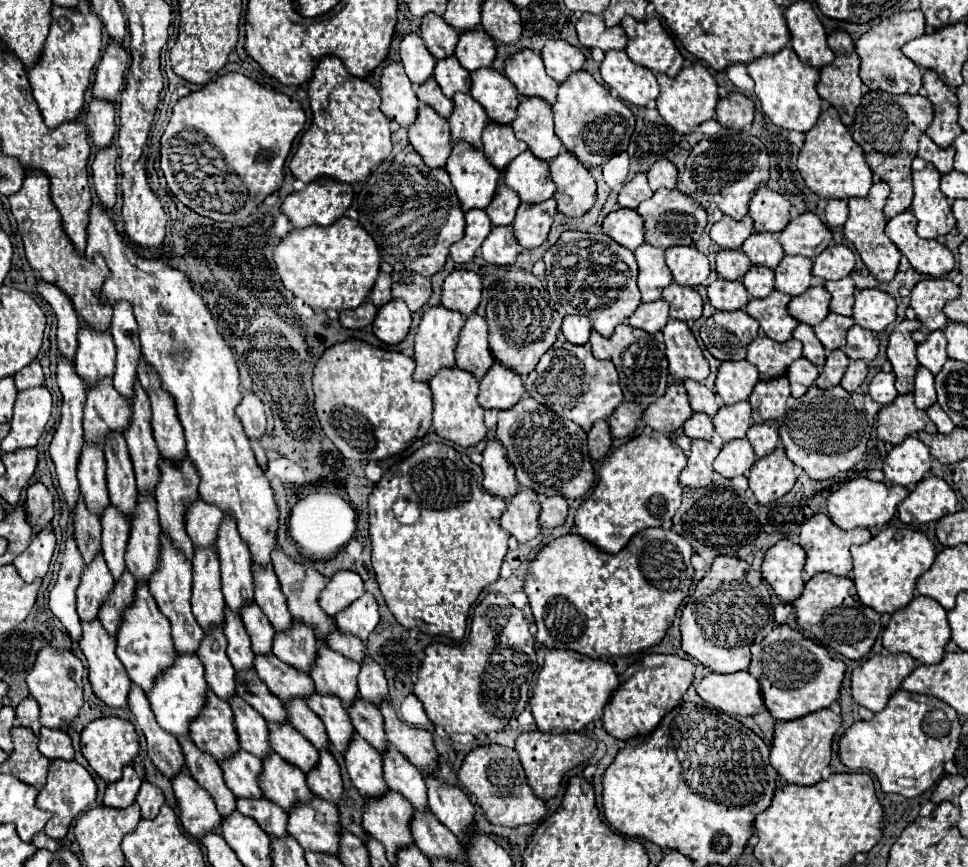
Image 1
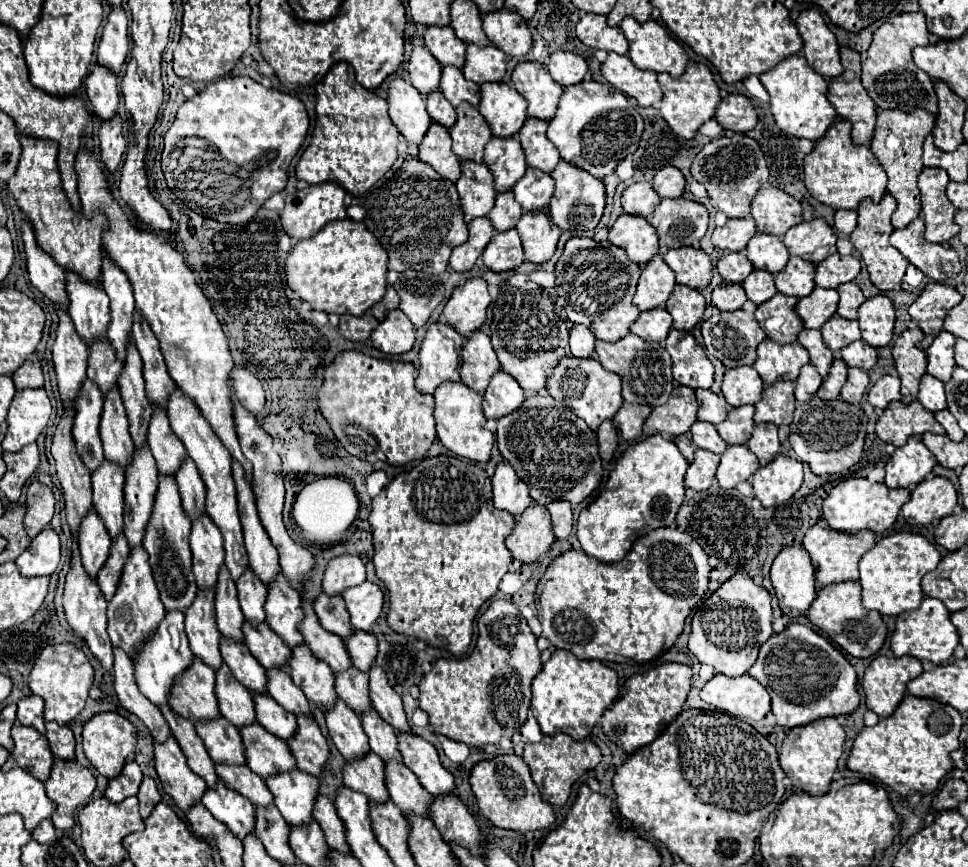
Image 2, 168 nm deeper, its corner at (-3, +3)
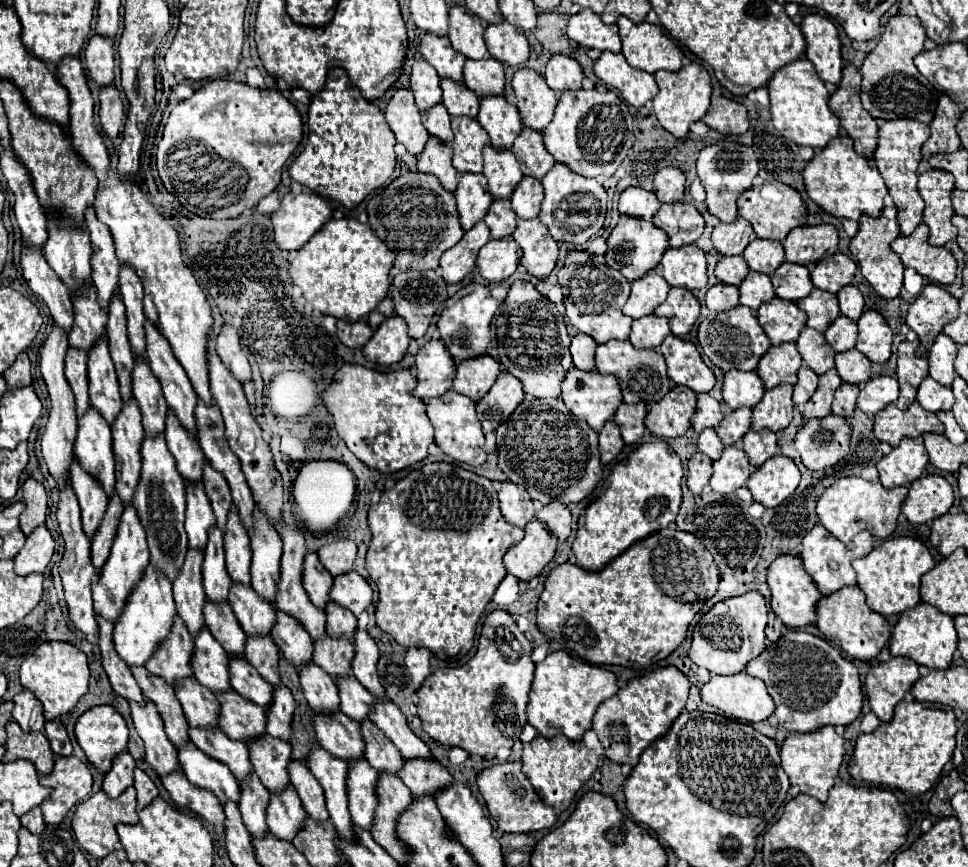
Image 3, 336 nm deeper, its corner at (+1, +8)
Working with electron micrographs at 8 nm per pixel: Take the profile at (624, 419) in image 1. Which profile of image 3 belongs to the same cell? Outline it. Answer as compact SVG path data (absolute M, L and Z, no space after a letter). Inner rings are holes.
M623 403L623 405L619 405L613 421L619 425L621 437L627 445L635 445L641 441L641 437L645 433L645 425L643 425L645 415L647 415L645 403L637 403L637 405Z

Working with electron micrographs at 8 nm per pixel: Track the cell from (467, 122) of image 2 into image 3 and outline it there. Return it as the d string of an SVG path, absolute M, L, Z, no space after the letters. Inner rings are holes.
M455 117L451 121L455 141L453 141L453 167L459 173L481 173L483 159L481 151L489 143L487 131L469 117Z

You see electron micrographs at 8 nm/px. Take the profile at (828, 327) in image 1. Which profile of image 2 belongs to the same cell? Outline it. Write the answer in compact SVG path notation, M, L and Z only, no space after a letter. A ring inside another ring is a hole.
M837 314L823 324L821 332L823 332L823 340L825 340L827 348L831 348L833 352L837 352L843 346L851 344L853 340L861 338L857 320L847 320L847 318L841 318Z

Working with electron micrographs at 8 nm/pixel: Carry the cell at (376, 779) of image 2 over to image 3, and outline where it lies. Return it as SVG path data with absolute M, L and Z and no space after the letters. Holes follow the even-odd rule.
M311 711L311 715L313 715L315 735L327 751L331 751L335 757L347 763L363 755L365 743L361 739L359 723L347 719L343 711L339 711L339 715L331 715L331 719L327 719L327 715L315 715L315 711Z

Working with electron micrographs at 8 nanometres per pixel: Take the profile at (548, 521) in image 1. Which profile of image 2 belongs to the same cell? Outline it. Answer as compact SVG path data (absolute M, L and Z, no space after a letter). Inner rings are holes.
M555 500L547 504L547 510L551 514L551 526L555 538L567 538L573 528L573 516L571 516L571 504L565 500Z

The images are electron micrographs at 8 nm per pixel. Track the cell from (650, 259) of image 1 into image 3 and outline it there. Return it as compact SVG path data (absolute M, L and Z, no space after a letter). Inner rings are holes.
M657 269L649 271L643 279L631 283L631 295L623 307L623 313L631 319L639 319L651 315L655 307L659 307L669 293L669 283L657 273Z

